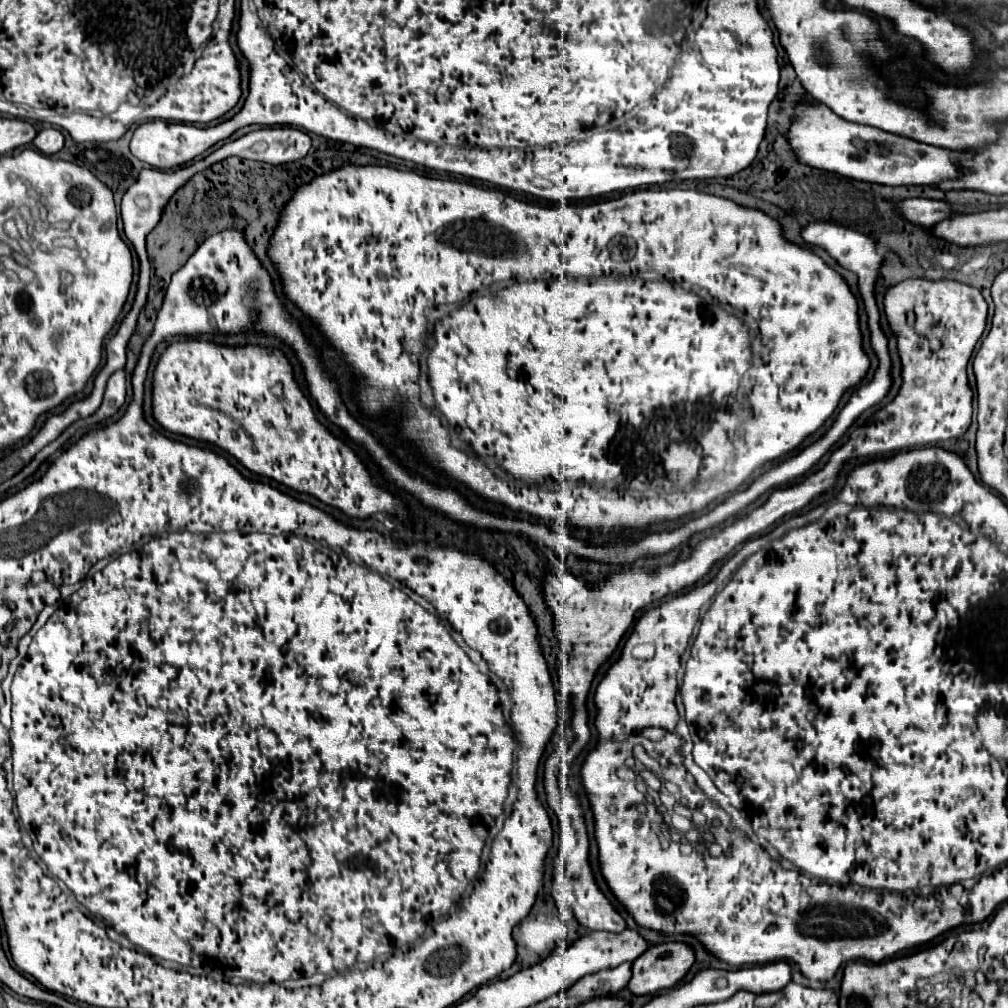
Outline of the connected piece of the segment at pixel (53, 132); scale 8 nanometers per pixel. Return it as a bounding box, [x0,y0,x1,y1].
[33,128,65,154]

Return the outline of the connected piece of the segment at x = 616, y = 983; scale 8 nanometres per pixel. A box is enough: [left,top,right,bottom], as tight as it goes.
[595,962,631,996]

